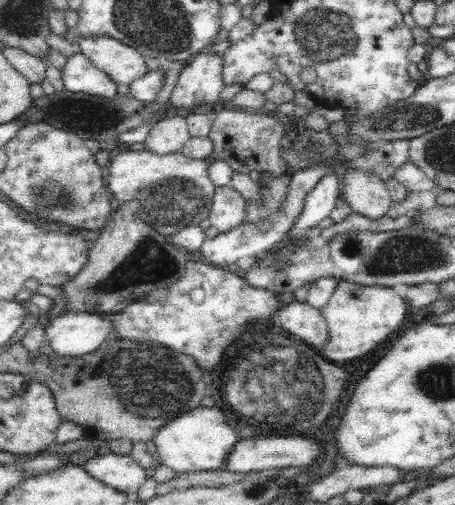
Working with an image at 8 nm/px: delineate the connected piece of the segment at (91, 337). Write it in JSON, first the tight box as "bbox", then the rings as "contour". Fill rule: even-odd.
{"bbox":[45,312,113,357],"contour":[[[71,312],[50,319],[45,331],[46,343],[58,356],[79,357],[99,350],[100,345],[112,335],[113,326],[108,319],[103,319],[96,313]]]}

